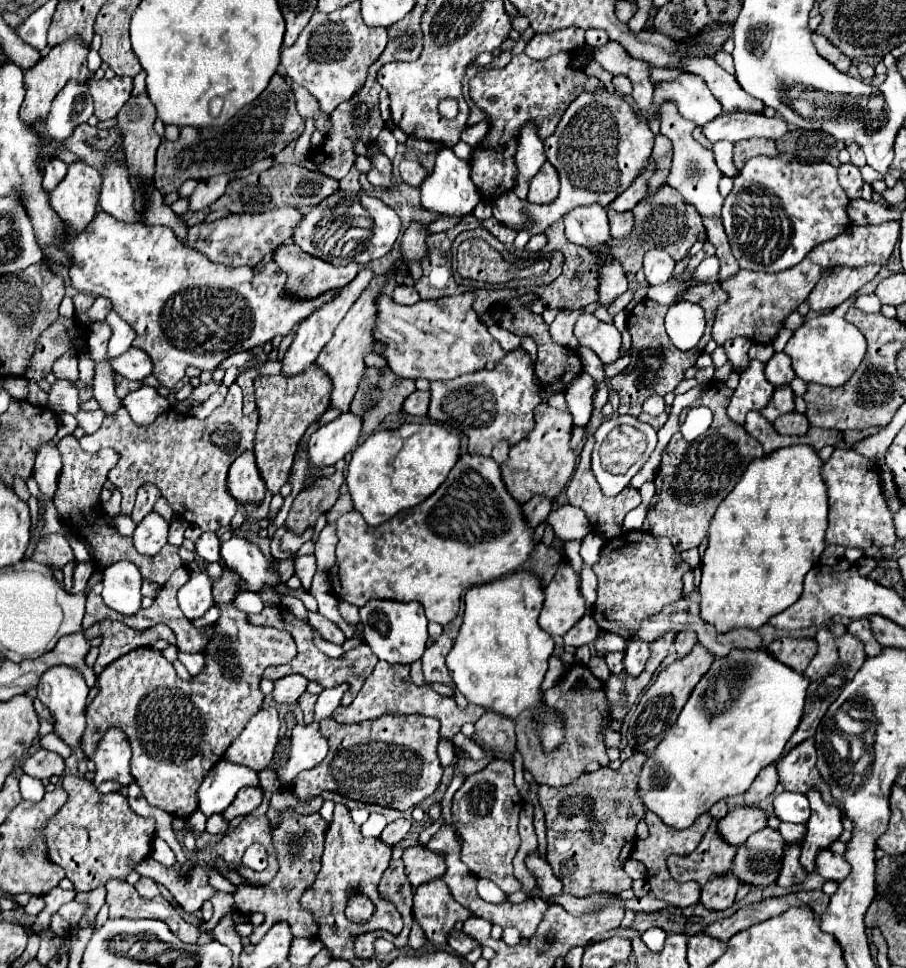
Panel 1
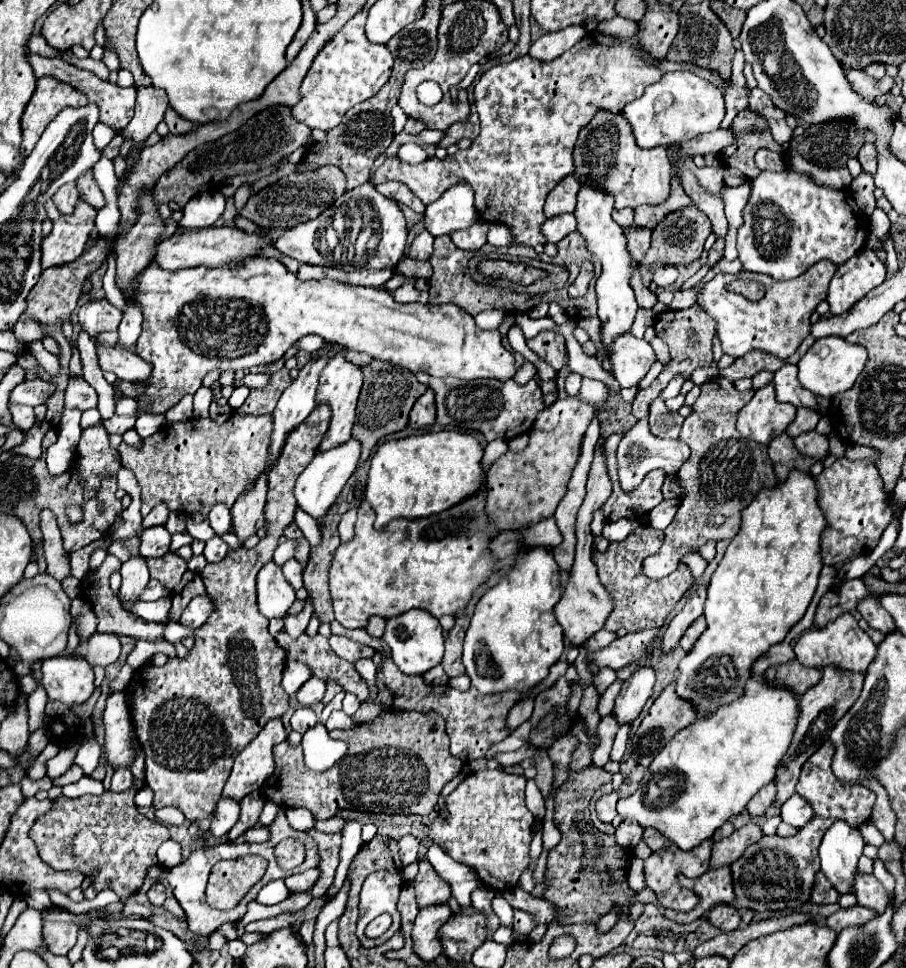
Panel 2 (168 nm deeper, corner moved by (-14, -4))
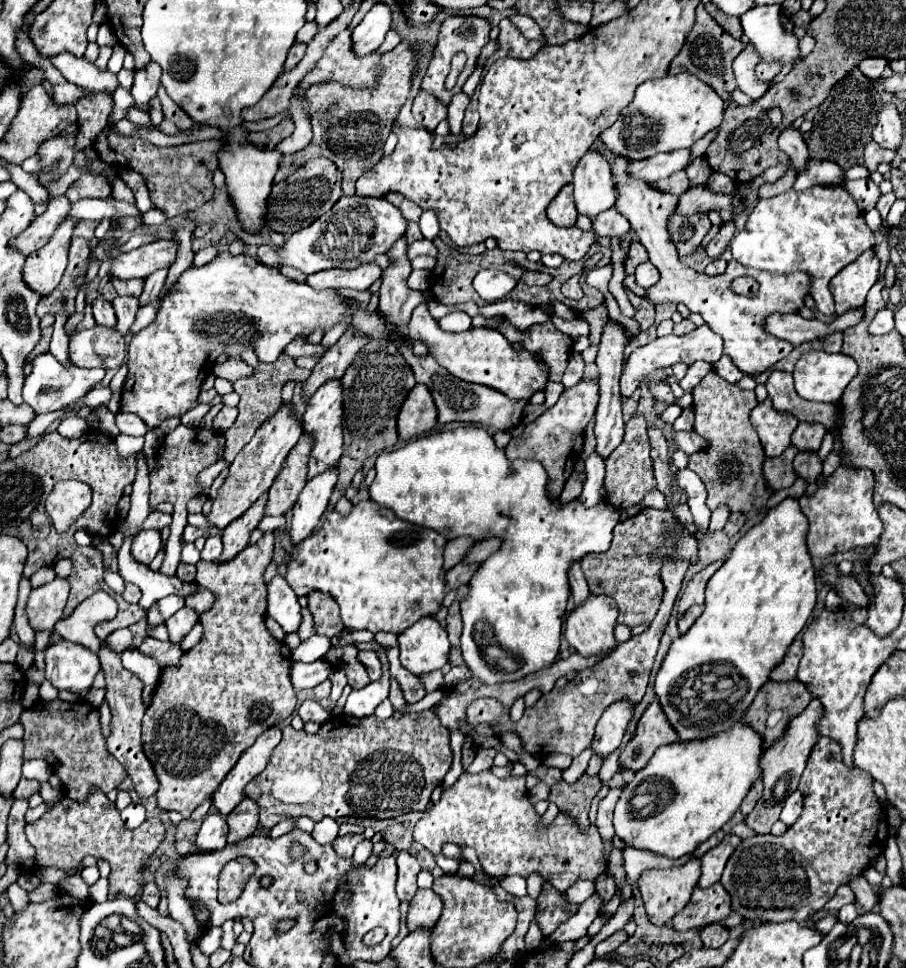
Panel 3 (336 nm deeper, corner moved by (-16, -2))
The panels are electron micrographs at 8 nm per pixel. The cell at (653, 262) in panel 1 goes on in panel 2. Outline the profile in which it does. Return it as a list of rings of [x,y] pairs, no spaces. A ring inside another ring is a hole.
[[[664,265],[654,271],[654,283],[658,287],[668,287],[678,279],[678,269],[674,265]]]

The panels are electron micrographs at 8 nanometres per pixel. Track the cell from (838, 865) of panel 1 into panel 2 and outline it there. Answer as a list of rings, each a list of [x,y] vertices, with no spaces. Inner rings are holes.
[[[862,871],[854,873],[854,895],[860,905],[868,905],[878,913],[884,913],[890,899],[888,891],[884,891],[880,881],[874,875],[866,875]]]

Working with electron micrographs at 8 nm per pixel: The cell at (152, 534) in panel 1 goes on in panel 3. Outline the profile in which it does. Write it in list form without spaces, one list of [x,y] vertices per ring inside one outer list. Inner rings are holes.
[[[140,531],[134,541],[132,541],[132,557],[138,561],[138,563],[144,563],[148,565],[156,553],[160,551],[162,547],[162,539],[160,539],[160,533],[158,531]]]

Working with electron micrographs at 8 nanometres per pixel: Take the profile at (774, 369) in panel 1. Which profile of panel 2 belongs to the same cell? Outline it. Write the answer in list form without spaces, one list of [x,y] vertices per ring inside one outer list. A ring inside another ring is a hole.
[[[784,365],[774,373],[774,387],[776,387],[776,399],[784,403],[792,403],[794,407],[810,407],[816,409],[816,397],[806,391],[798,383],[798,367],[796,365]]]

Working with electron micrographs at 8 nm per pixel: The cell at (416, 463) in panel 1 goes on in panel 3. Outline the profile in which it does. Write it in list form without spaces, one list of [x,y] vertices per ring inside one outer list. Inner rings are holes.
[[[473,425],[424,435],[396,451],[376,457],[376,479],[370,485],[370,499],[392,509],[398,519],[434,529],[446,535],[448,541],[456,537],[470,537],[476,541],[492,537],[504,539],[500,551],[480,563],[468,583],[468,595],[460,601],[464,621],[462,655],[470,671],[488,685],[518,681],[554,663],[560,647],[562,617],[570,597],[568,571],[572,563],[588,553],[606,553],[612,543],[612,529],[620,521],[618,509],[606,501],[596,507],[584,507],[580,499],[562,505],[558,499],[550,499],[546,487],[548,475],[538,461],[508,461],[504,449],[496,447],[492,435]]]

